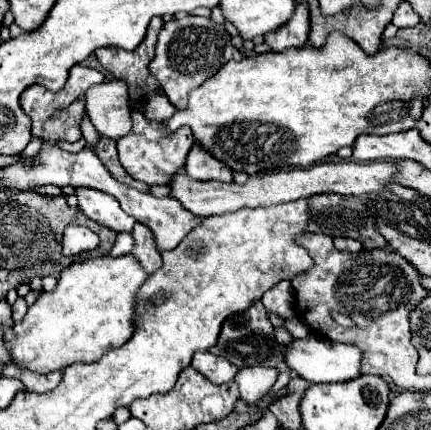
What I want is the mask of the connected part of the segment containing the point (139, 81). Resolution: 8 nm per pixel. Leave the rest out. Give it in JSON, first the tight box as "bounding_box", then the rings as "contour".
{"bounding_box":[95,17,163,101],"contour":[[[153,17],[143,43],[135,51],[127,53],[117,47],[103,47],[95,51],[97,61],[103,65],[103,69],[107,69],[117,79],[127,83],[129,99],[133,101],[149,99],[161,91],[155,77],[147,69],[155,57],[155,43],[161,27],[163,27],[163,19]]]}

